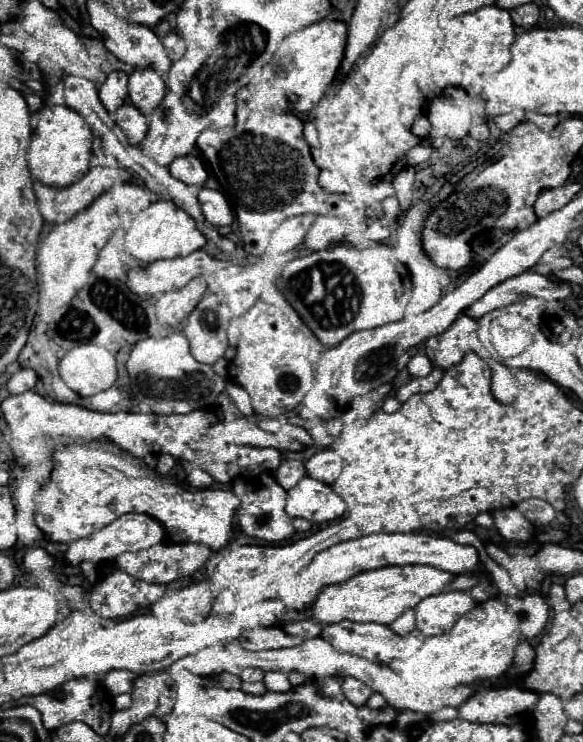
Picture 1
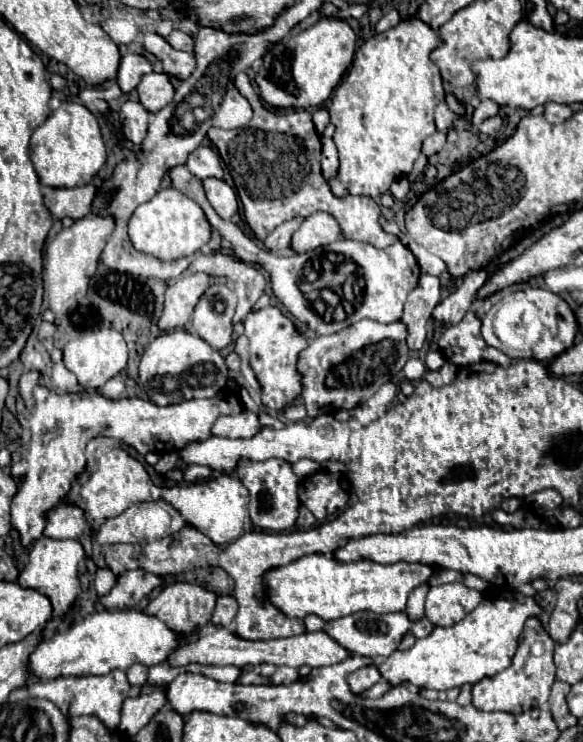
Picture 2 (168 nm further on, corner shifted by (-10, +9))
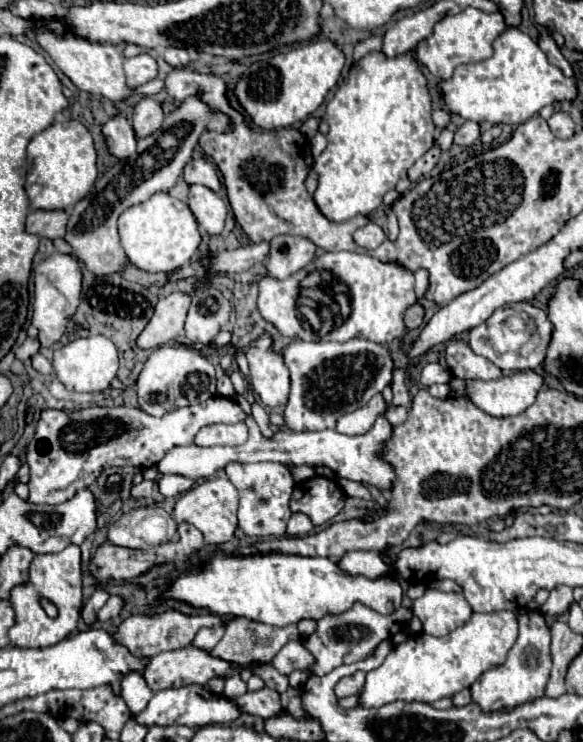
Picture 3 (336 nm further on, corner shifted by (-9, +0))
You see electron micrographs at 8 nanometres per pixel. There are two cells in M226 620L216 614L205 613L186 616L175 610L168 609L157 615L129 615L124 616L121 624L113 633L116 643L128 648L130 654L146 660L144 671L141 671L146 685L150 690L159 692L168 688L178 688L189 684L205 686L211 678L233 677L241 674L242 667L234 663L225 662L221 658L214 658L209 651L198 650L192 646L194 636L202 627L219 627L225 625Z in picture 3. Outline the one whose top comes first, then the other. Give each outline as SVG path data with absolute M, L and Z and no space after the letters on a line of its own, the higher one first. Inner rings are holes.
M168 609L166 612L157 615L129 615L124 616L121 624L113 633L113 639L116 643L122 643L122 646L128 648L130 654L137 658L150 659L172 650L178 650L190 646L194 640L194 636L202 627L219 627L225 625L226 620L216 614L205 613L186 616L175 610Z
M190 645L178 650L161 652L161 654L156 654L153 658L147 659L144 671L141 673L148 688L154 692L159 692L160 690L188 686L189 684L205 686L211 678L233 677L241 674L242 670L242 667L236 666L234 663L225 662L221 658L214 658L214 655L210 655L209 651L198 650L198 648Z

